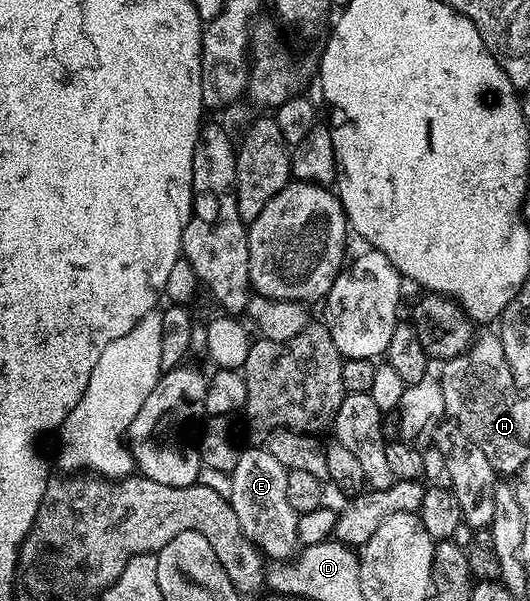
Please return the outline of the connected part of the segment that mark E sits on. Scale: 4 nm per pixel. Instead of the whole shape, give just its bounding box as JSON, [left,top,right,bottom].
[229,447,300,563]

